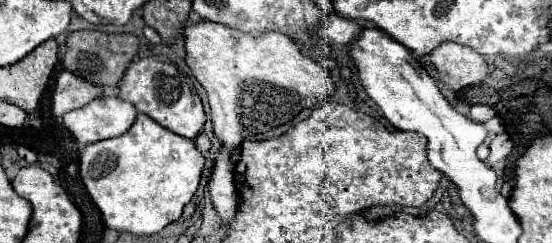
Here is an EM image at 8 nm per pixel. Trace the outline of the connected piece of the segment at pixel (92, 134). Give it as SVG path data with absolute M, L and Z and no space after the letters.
M106 95L66 113L64 127L78 139L78 143L88 145L124 135L132 127L136 113L138 111L130 101L122 101L120 95Z

